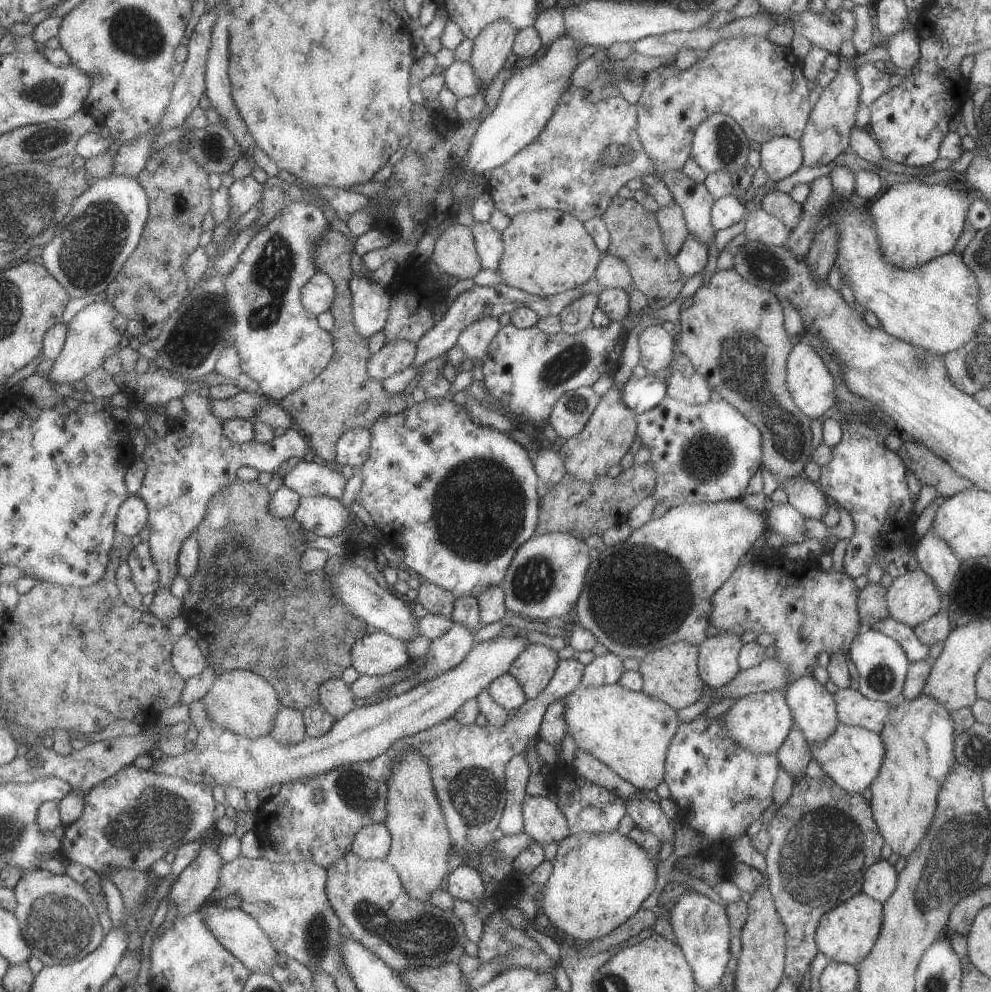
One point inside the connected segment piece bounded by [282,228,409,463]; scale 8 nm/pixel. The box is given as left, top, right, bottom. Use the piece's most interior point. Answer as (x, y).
(344, 396)

